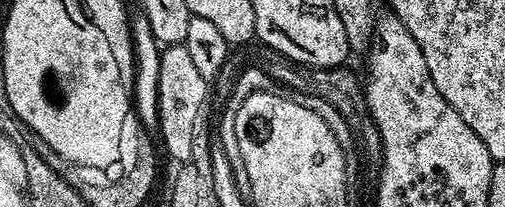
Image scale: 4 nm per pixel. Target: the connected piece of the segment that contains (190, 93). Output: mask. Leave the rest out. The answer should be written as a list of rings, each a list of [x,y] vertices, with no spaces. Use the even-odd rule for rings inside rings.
[[[172,43],[161,48],[158,56],[158,129],[166,151],[178,161],[190,161],[194,155],[194,130],[198,114],[206,103],[208,80],[200,77],[185,43]]]

